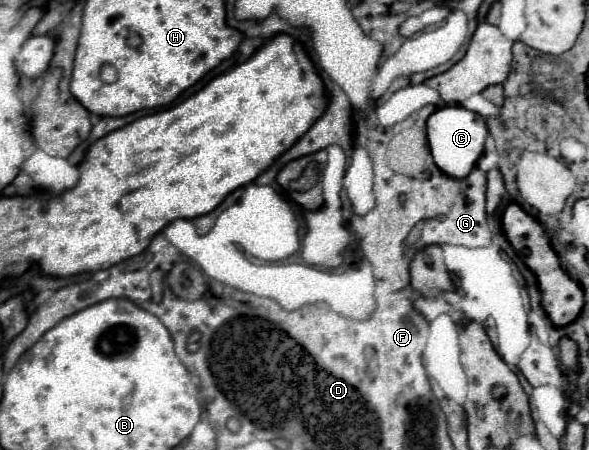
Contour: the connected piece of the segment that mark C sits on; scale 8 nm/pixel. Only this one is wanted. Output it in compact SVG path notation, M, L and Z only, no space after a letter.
M460 105L440 107L428 117L428 143L434 163L438 165L440 171L444 171L450 177L466 177L470 169L474 169L478 157L484 151L486 135L488 135L486 121Z

